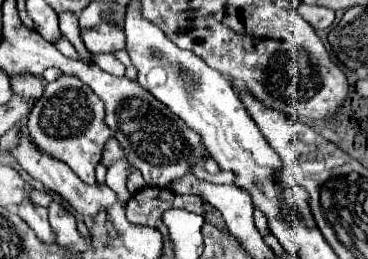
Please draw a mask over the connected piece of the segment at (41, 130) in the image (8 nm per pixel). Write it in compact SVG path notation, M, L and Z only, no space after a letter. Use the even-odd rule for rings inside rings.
M60 76L58 80L50 82L44 88L44 94L38 98L38 102L34 104L34 108L28 116L28 134L30 134L34 144L42 146L42 150L46 154L52 154L54 158L66 162L86 184L96 184L94 168L100 162L104 142L110 138L110 128L104 122L104 102L86 84L82 84L78 78Z

